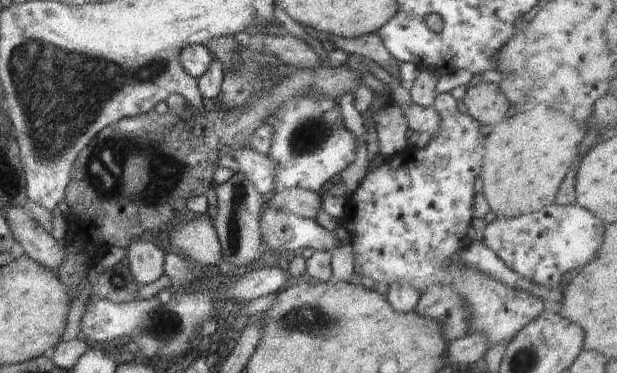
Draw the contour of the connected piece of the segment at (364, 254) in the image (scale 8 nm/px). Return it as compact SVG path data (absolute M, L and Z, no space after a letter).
M450 92L435 94L433 104L433 109L436 110L436 114L438 114L438 118L440 118L440 128L438 128L436 134L431 136L429 144L426 144L422 149L407 146L404 151L388 156L376 170L372 170L372 172L368 171L351 196L345 196L346 204L344 205L344 214L340 218L341 224L348 230L347 233L351 238L351 251L353 252L354 272L356 272L356 274L360 274L360 276L364 278L372 278L380 288L388 287L390 283L398 282L398 280L410 282L410 286L416 288L416 290L420 290L420 293L424 292L426 288L434 286L434 284L452 286L452 288L462 296L464 306L468 308L468 318L466 318L466 320L468 320L468 334L486 332L486 344L488 344L489 349L492 348L494 344L502 344L502 342L509 342L512 340L526 324L530 324L532 320L536 320L536 318L540 316L540 312L545 310L548 306L545 302L542 302L540 298L536 298L534 294L528 294L528 292L524 292L524 290L520 290L520 288L510 288L510 286L506 286L506 284L502 284L502 282L498 282L498 280L494 280L494 278L490 278L490 276L484 276L482 272L478 272L478 270L474 270L474 268L470 268L470 266L462 266L458 260L454 260L454 258L458 256L458 252L460 252L462 248L466 248L471 242L468 237L468 228L470 228L470 222L474 215L474 198L476 196L474 191L474 180L476 180L476 176L481 174L481 166L483 165L484 154L486 154L486 150L484 150L485 136L480 132L481 124L478 120L474 120L474 118L470 116L470 113L462 114L462 112L458 110L456 107L456 98L454 98Z

